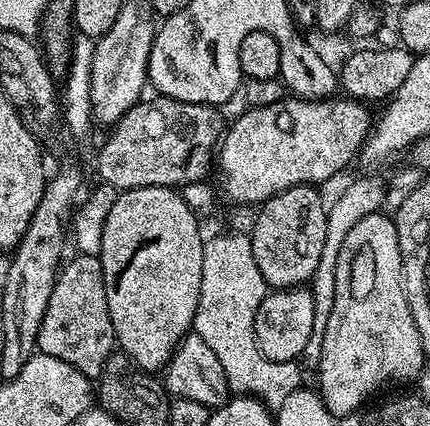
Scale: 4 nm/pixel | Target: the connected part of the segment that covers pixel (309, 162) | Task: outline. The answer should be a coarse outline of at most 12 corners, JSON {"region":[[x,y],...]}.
{"region":[[364,103],[246,107],[215,153],[219,192],[260,205],[359,153]]}

